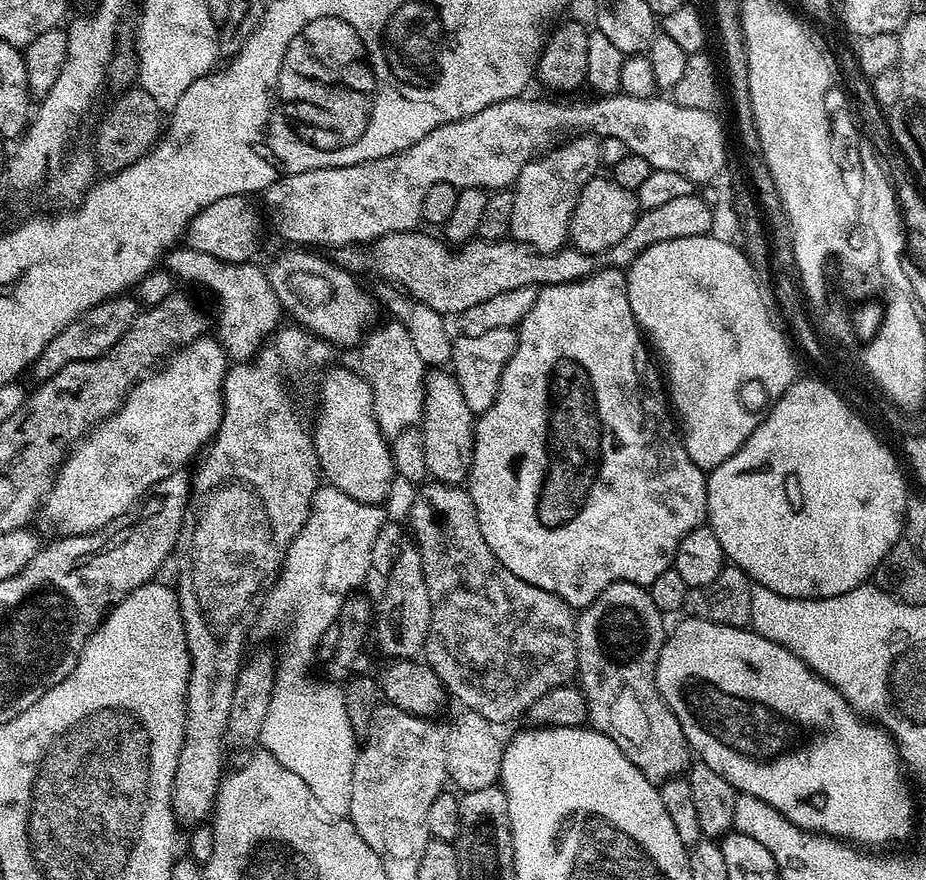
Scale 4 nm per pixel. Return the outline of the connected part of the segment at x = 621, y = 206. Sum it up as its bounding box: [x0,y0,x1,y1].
[568,175,641,254]

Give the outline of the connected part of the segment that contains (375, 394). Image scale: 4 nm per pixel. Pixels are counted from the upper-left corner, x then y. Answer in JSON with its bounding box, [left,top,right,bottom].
[359,322,426,438]

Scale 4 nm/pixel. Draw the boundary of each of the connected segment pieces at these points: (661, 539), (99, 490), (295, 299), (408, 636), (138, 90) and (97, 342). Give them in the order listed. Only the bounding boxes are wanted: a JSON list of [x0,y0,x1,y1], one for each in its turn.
[[466,268,708,610],[42,334,230,536],[267,250,376,347],[374,546,430,660],[94,86,162,174],[32,294,140,379]]

